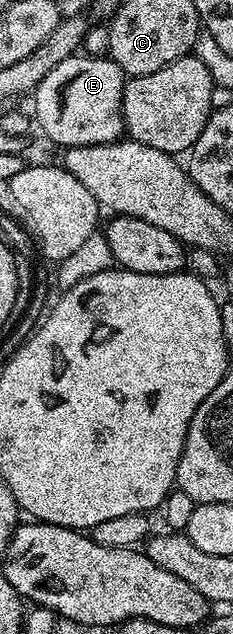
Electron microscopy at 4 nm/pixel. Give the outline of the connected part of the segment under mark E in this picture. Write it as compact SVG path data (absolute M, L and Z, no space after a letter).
M75 55L62 60L34 90L34 121L40 129L64 149L114 143L125 136L122 95L126 74L111 56Z

